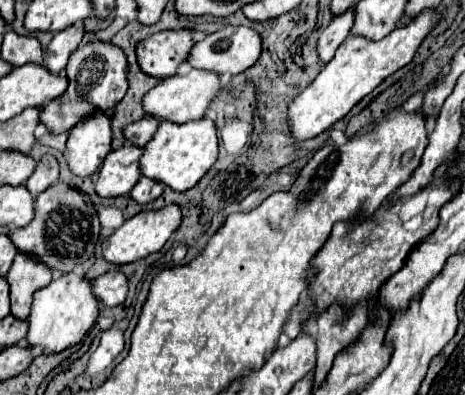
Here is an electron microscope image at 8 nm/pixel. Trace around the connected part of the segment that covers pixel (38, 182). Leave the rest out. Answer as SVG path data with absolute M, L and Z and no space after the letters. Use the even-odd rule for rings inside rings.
M48 153L38 161L34 173L28 177L26 189L36 197L42 191L46 191L50 185L54 185L56 181L58 181L58 161Z

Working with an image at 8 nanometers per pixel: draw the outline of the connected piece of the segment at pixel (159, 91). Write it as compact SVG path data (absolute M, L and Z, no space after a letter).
M192 69L184 77L174 75L174 77L162 79L156 87L152 87L144 95L142 107L148 117L156 117L160 121L170 121L170 123L186 123L192 119L202 119L204 111L208 109L208 105L218 93L220 93L220 77L216 77L216 73Z

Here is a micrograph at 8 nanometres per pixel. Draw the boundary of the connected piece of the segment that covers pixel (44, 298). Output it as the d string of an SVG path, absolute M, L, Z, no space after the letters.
M68 273L64 277L58 277L48 287L34 293L32 311L28 317L26 343L28 347L40 345L44 355L58 355L64 349L84 339L88 329L94 325L98 313L100 313L100 303L92 297L90 281L84 275Z

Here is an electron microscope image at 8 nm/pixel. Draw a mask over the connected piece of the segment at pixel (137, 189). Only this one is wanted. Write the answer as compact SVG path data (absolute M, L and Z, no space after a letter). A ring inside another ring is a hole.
M140 177L140 181L134 185L134 189L128 193L136 203L150 203L158 199L164 191L164 185L156 185L156 181L148 181L146 177Z

